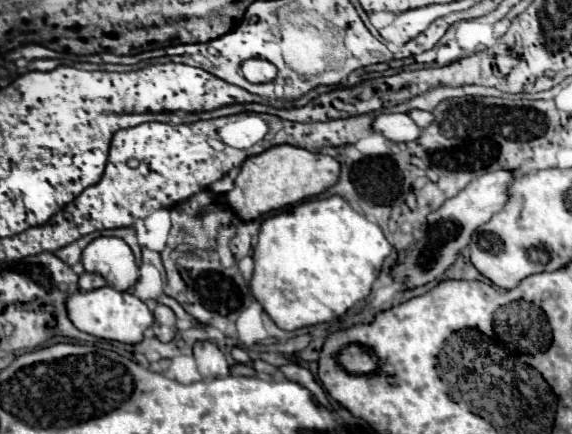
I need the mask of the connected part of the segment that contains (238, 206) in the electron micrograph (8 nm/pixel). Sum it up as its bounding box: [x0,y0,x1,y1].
[223,145,341,221]

